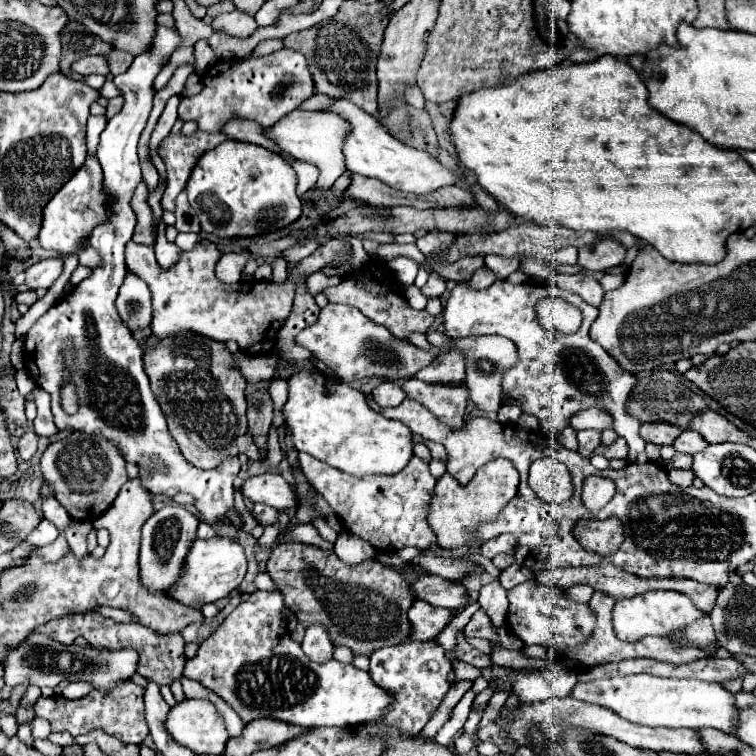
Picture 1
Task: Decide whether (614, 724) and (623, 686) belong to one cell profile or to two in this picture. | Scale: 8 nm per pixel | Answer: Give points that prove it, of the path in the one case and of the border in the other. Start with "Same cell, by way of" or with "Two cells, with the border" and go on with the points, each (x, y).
Two cells, with the border (571, 696), (583, 702), (597, 703), (604, 707), (609, 707), (611, 710), (616, 711), (620, 717), (632, 723), (655, 728), (670, 728)

